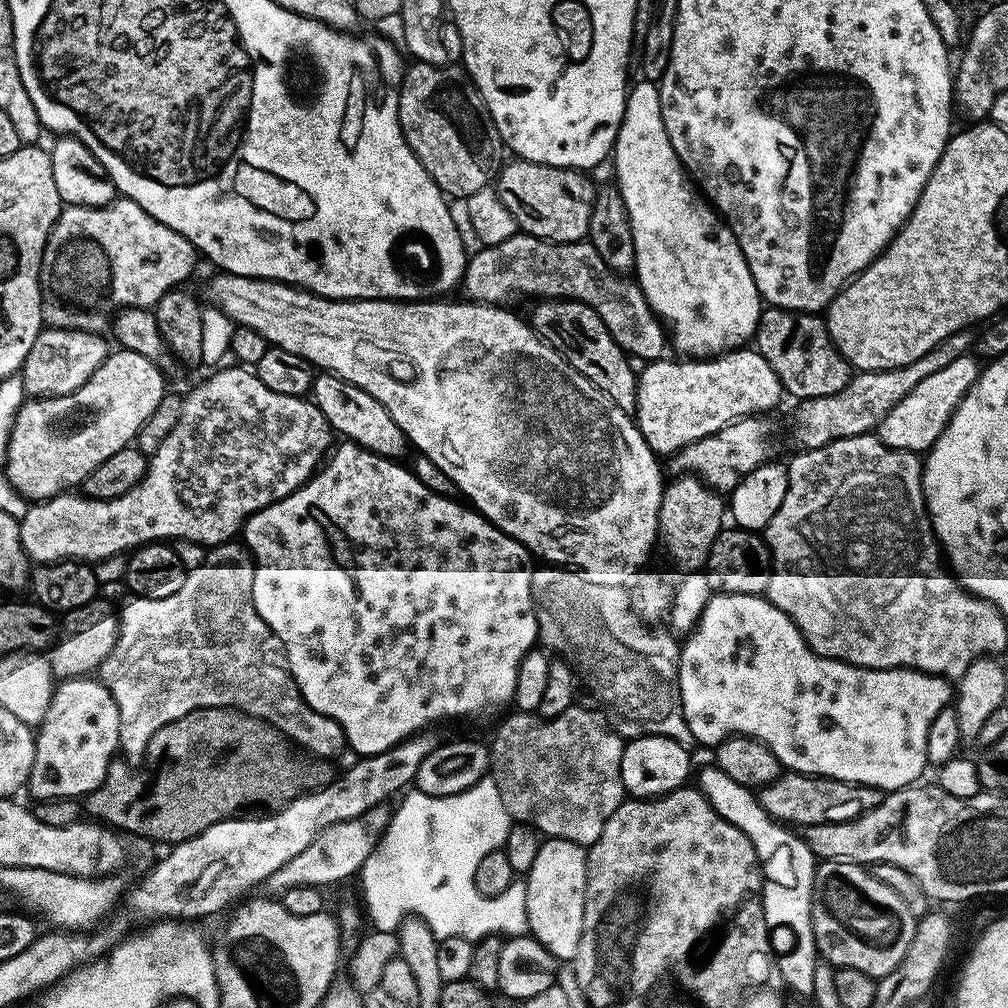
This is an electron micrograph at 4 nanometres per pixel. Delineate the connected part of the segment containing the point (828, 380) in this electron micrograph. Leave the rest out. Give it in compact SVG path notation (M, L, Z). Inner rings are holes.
M765 307L756 324L754 348L770 362L770 370L778 374L780 385L797 401L838 394L854 375L854 369L828 337L825 317L810 312L788 312L784 308Z

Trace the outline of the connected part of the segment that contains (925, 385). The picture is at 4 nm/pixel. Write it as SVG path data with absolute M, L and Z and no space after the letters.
M969 354L950 362L950 366L929 374L920 385L910 390L910 394L906 394L906 398L902 398L902 402L898 402L898 406L894 406L894 410L890 410L890 414L886 414L886 418L882 418L878 429L881 442L894 450L927 453L934 446L934 442L938 442L942 430L946 430L954 410L981 371L981 361L975 355Z

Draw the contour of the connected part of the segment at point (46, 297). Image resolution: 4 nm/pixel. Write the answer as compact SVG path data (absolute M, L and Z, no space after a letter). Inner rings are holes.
M117 198L101 208L73 204L61 207L60 217L50 230L40 263L40 293L45 325L49 328L107 333L120 309L151 309L169 290L183 285L183 280L195 270L196 260L196 247L185 236L146 214L146 210L142 210L142 206L133 200Z

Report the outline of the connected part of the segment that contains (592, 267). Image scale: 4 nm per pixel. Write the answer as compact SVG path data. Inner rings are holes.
M517 234L506 238L506 242L479 250L481 252L471 253L464 268L462 289L469 301L504 306L515 296L576 300L597 312L615 342L629 357L637 356L640 362L651 362L665 355L664 347L669 347L670 337L660 317L646 302L639 284L613 272L592 244L552 244L536 236Z

